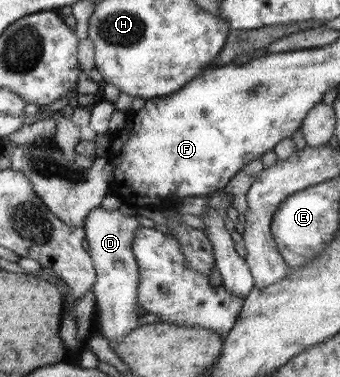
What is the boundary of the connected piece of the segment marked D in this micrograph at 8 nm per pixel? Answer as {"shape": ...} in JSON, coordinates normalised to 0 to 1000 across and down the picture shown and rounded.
{"shape":[[[294,546],[256,570],[244,605],[262,642],[262,679],[282,714],[282,743],[271,761],[282,814],[276,865],[326,915],[347,894],[403,873],[412,865],[409,846],[424,836],[403,793],[409,706],[388,660],[397,615],[415,597],[400,570],[362,570],[356,560],[326,560]]]}

